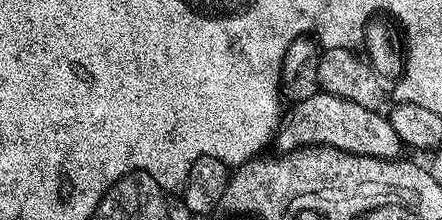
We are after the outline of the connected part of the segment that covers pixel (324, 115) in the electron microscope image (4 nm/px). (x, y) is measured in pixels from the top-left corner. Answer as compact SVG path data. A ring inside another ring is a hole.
M321 90L314 97L299 100L293 107L296 108L289 115L287 112L286 122L278 132L278 139L284 142L285 148L319 145L380 159L395 159L401 154L402 144L398 133L394 133L387 114L379 110L363 107Z

